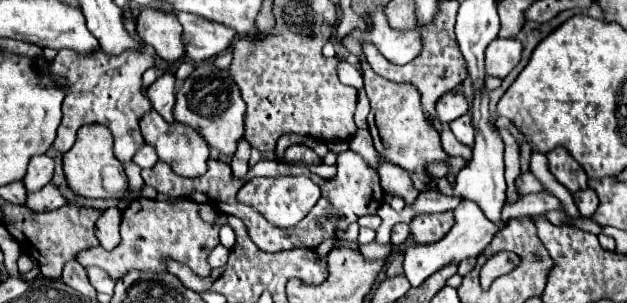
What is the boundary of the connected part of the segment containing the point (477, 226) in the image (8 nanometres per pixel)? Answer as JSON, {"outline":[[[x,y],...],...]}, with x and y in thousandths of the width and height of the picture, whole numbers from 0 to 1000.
{"outline":[[[737,657],[734,677],[724,690],[724,723],[727,723],[724,749],[702,795],[689,809],[654,809],[644,828],[644,908],[651,914],[657,947],[667,947],[676,921],[683,921],[689,901],[702,894],[702,881],[711,881],[715,868],[734,868],[746,848],[766,842],[775,822],[775,809],[785,795],[785,782],[797,762],[797,749],[778,729],[766,696],[766,683],[753,663]]]}

